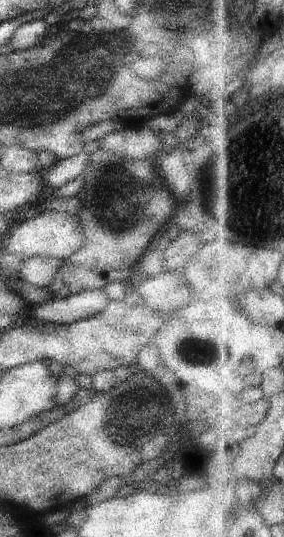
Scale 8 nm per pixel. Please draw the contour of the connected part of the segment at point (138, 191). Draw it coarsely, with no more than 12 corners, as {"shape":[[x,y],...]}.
{"shape":[[89,156],[51,301],[132,285],[175,212],[157,156]]}

